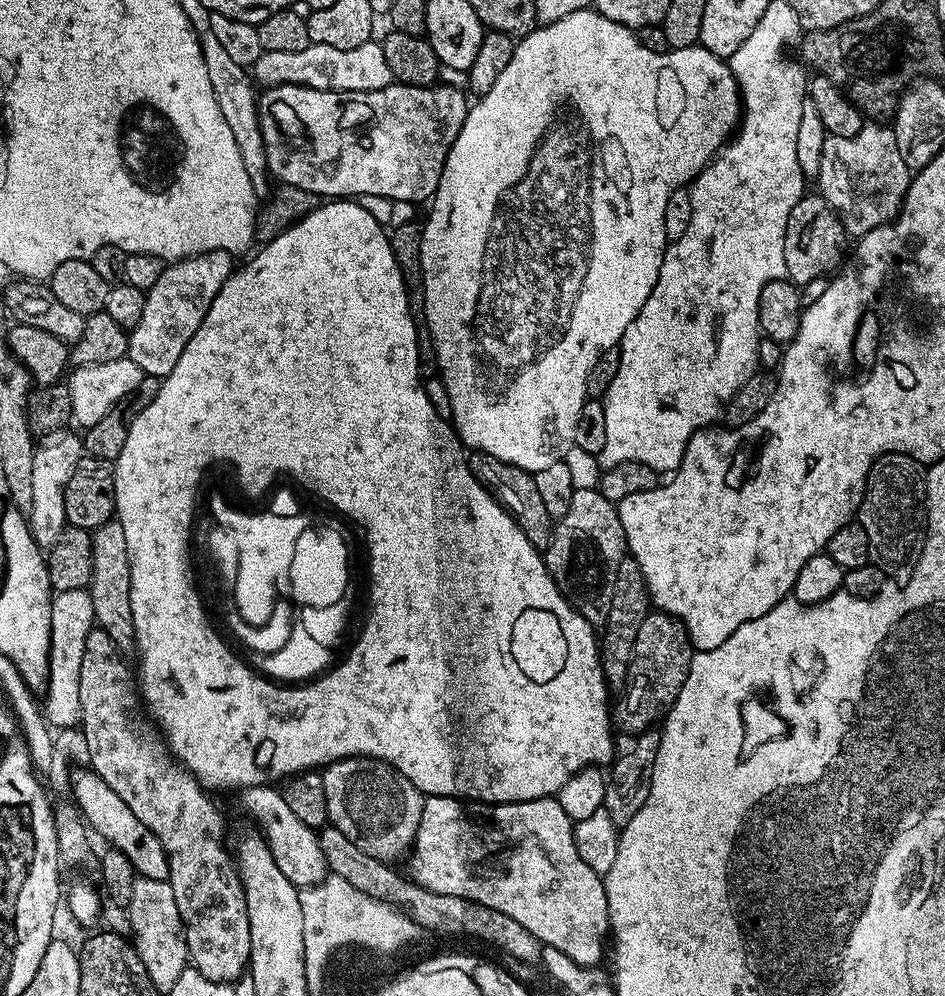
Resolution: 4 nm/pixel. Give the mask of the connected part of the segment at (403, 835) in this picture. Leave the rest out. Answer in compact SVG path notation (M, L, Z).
M348 756L344 760L335 760L322 772L322 787L326 790L326 810L328 824L342 830L362 854L370 854L370 858L378 858L385 862L396 862L400 855L407 853L412 847L418 822L422 818L422 810L426 799L421 789L401 774L393 764L375 760L369 756Z

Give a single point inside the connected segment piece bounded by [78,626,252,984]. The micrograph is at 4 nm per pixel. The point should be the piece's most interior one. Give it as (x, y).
(129, 756)

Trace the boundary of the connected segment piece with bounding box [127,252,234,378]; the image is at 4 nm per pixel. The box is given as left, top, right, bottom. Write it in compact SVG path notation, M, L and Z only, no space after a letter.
M203 252L197 256L186 256L182 260L169 263L164 273L146 292L146 310L138 326L128 334L128 359L133 360L145 376L165 377L178 366L182 350L202 326L206 310L214 302L218 290L228 281L234 271L233 257L226 252Z

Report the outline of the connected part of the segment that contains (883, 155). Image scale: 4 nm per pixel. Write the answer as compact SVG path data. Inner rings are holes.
M865 123L864 128L858 130L858 134L854 134L854 138L828 136L825 146L822 147L818 192L824 197L826 203L836 211L842 226L852 238L865 236L870 230L874 230L878 226L892 223L899 216L900 208L908 193L908 187L912 184L914 172L898 150L895 131L891 127L883 128L880 124L883 123Z

